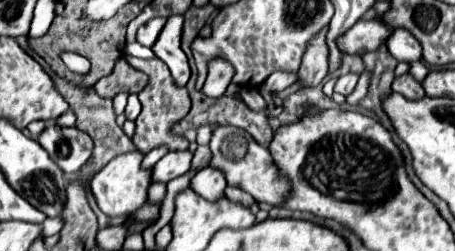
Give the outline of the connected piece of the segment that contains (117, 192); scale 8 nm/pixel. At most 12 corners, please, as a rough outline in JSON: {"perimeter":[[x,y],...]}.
{"perimeter":[[128,152],[92,178],[106,216],[130,216],[148,202],[152,170]]}

